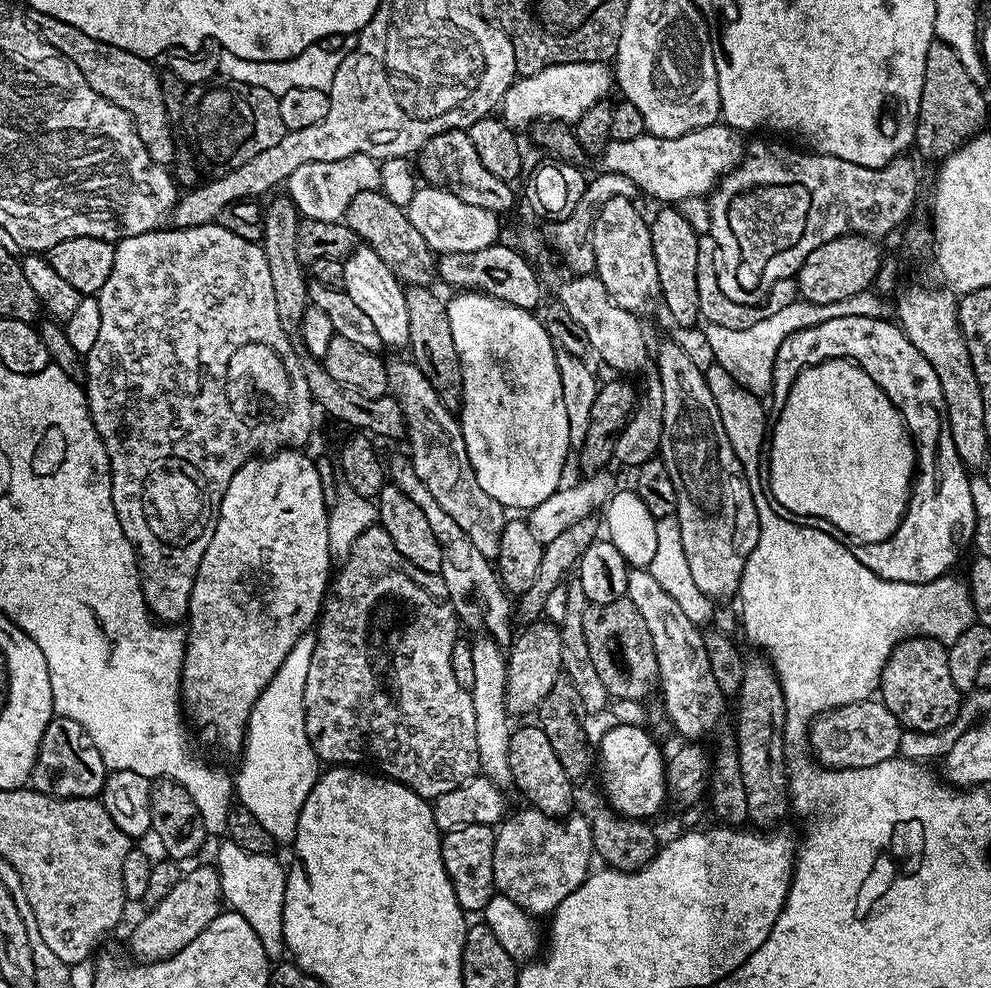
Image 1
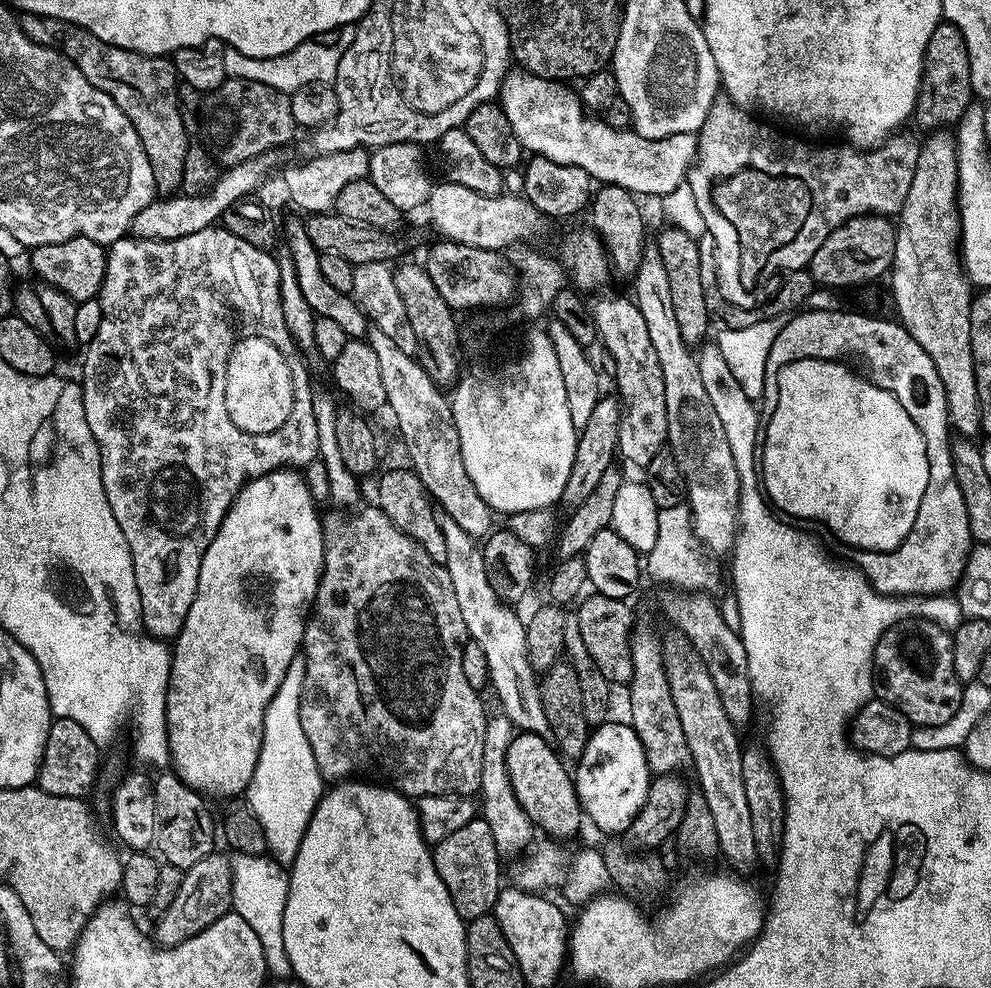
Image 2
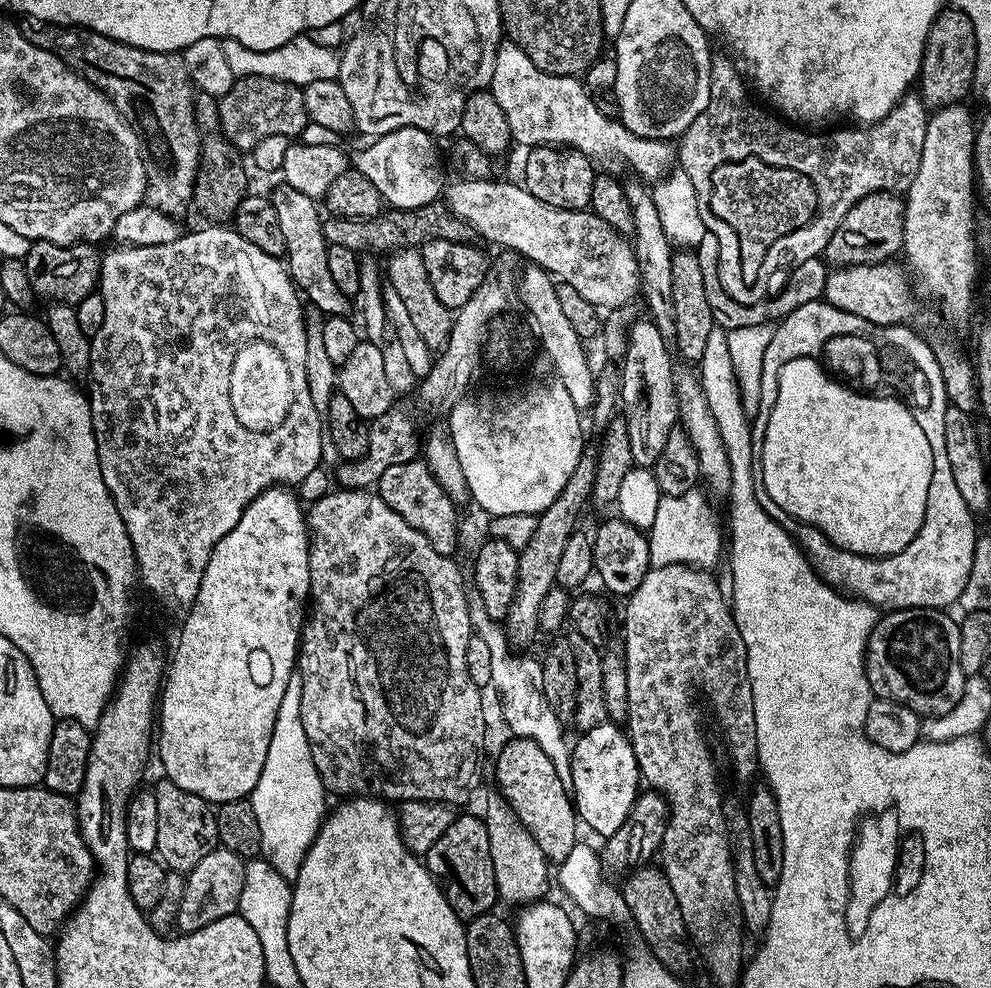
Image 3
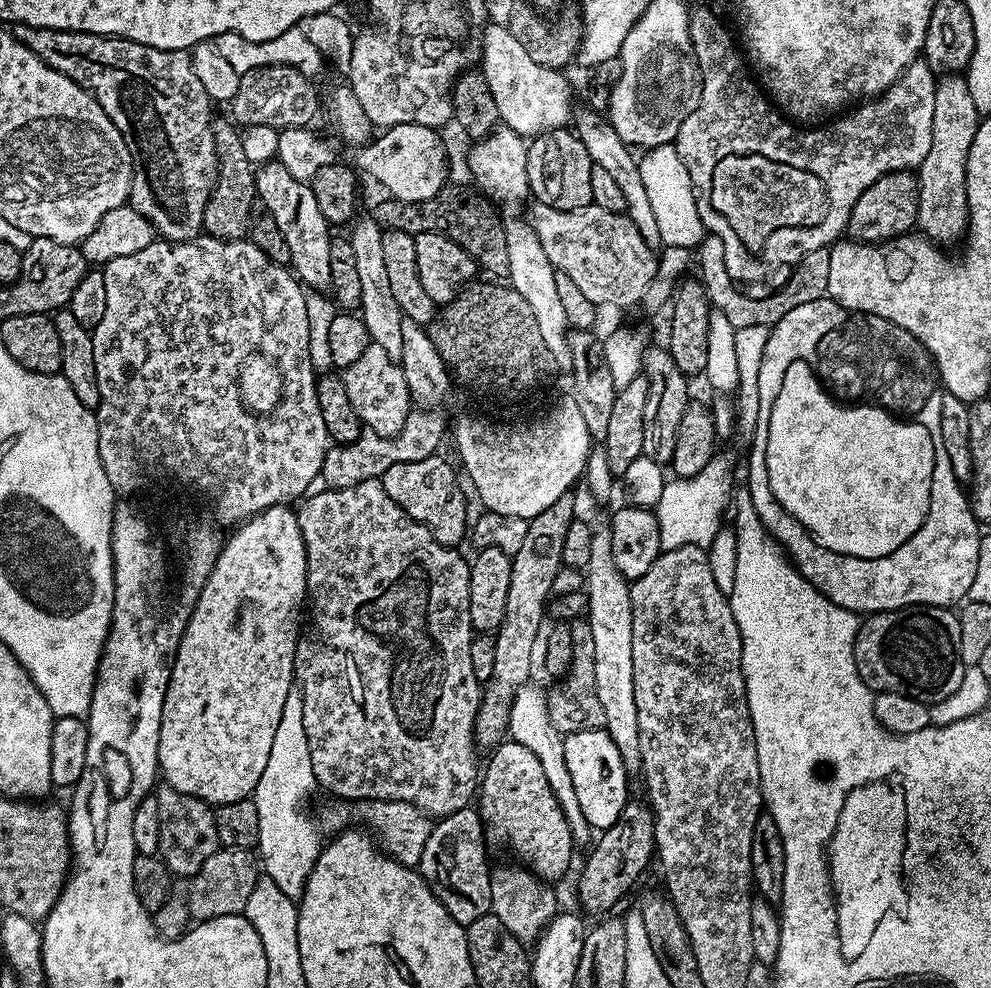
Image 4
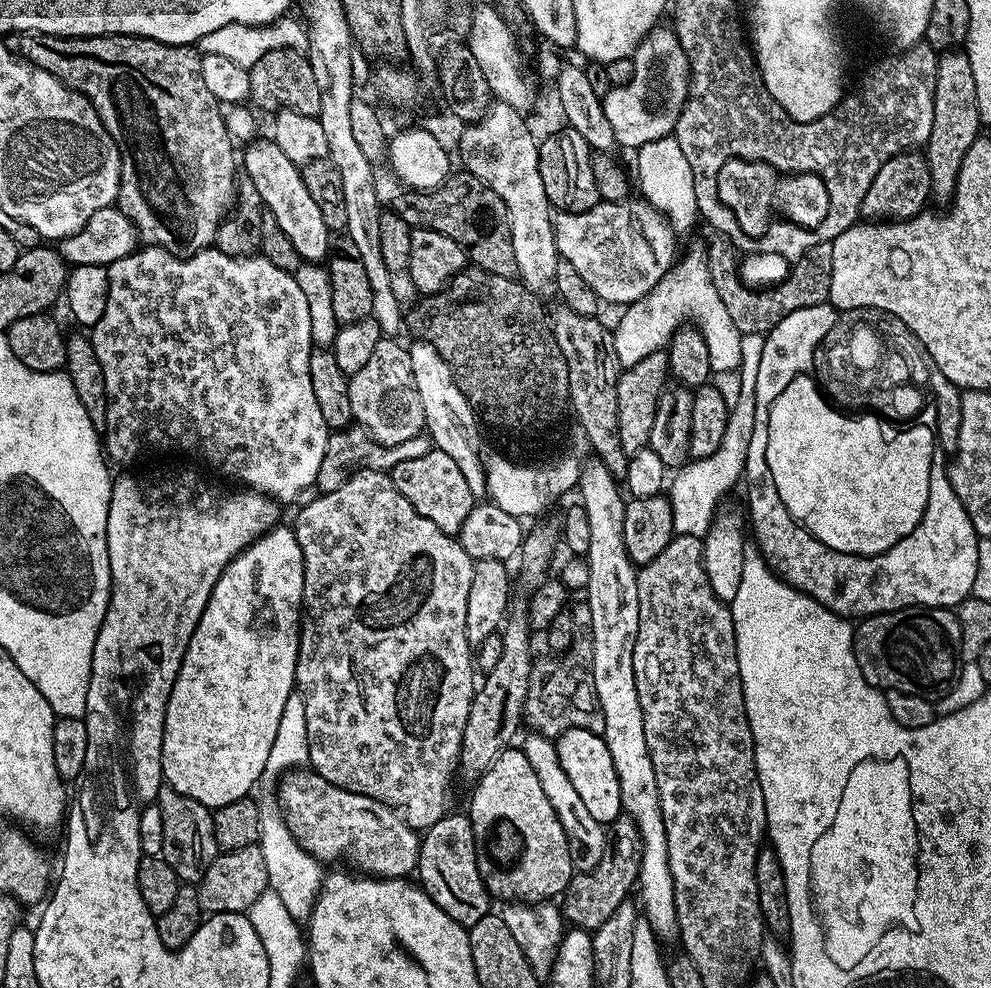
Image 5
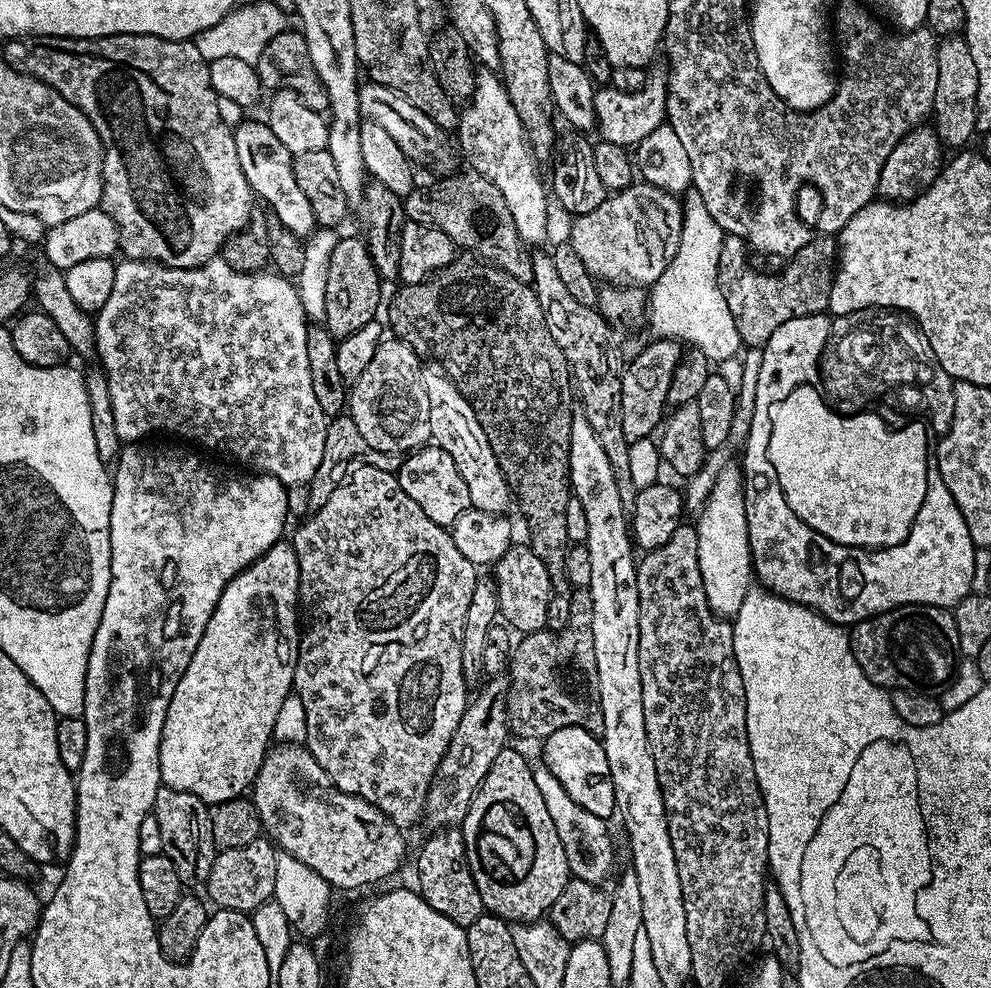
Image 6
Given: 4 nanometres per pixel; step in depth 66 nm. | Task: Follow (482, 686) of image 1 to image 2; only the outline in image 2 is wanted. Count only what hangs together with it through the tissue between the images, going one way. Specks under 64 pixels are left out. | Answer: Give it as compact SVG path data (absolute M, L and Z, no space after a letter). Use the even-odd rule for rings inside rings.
M503 714L489 715L487 719L486 732L482 734L482 774L478 789L478 796L482 801L482 818L486 826L490 826L490 834L494 834L497 850L505 857L515 857L532 843L534 825L526 810L522 810L514 794L514 786L510 786L510 774L506 770L506 750L510 750L514 735L512 723Z

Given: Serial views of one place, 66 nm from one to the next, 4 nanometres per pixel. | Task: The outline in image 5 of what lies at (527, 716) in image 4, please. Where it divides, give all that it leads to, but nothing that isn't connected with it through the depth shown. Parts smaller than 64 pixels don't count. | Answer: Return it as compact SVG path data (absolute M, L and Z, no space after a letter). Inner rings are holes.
M535 730L529 733L524 744L522 743L522 751L530 761L530 766L534 766L534 774L538 774L538 783L546 793L546 798L550 798L550 806L554 806L558 820L562 823L573 869L579 872L589 872L602 860L607 831L582 803L582 797L578 795L578 790L574 790L570 777L566 775L566 770L562 770L562 762L558 762L558 750L555 743Z

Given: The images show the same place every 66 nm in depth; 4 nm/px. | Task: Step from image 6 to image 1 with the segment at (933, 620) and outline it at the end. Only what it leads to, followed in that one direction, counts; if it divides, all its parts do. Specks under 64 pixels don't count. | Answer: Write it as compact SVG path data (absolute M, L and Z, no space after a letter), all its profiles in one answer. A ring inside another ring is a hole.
M912 636L903 641L880 671L878 696L905 729L938 732L950 726L959 714L962 693L950 679L947 647L929 636Z

